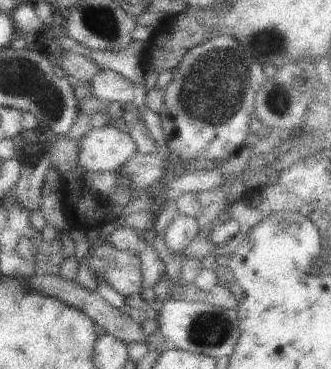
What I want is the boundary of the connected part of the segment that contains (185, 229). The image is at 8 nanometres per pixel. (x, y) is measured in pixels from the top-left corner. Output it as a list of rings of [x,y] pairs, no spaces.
[[[178,212],[176,218],[166,227],[162,237],[169,252],[184,258],[184,249],[200,230],[197,218]]]

